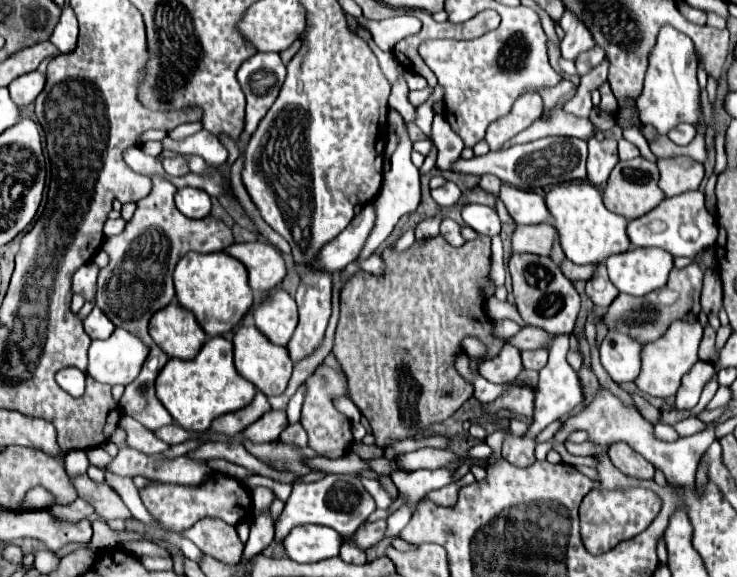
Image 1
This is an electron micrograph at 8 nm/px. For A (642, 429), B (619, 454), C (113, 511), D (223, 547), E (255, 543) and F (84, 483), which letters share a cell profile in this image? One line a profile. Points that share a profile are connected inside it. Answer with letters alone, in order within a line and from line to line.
A
B
C F
D
E

